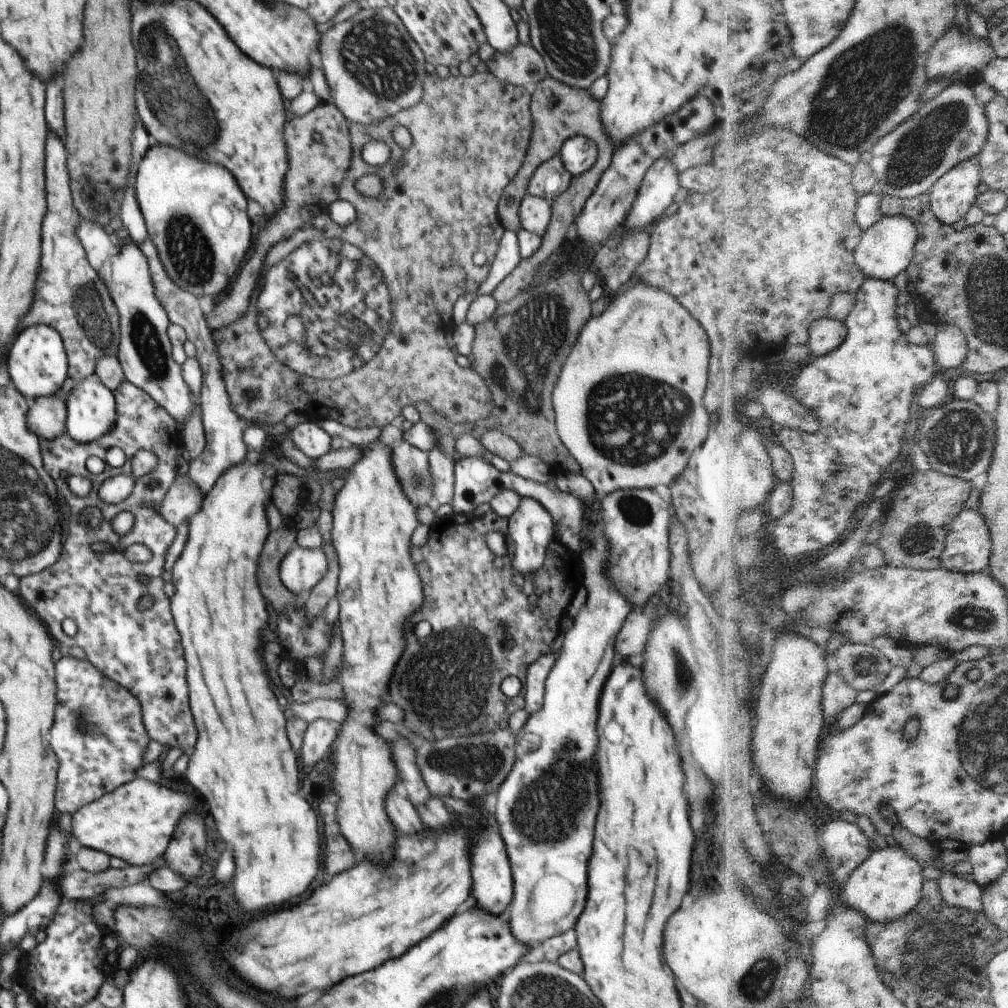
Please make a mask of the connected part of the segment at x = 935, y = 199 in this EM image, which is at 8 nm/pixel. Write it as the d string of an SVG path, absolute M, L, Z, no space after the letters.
M978 157L958 165L932 190L931 205L935 215L944 224L958 224L977 204L982 182L982 165Z

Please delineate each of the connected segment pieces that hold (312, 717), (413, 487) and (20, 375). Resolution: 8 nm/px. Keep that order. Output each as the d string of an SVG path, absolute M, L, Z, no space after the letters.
M316 698L316 700L306 702L306 704L298 704L296 701L288 704L284 714L286 719L297 717L308 724L318 719L342 723L346 718L347 711L347 704L341 699Z
M402 439L391 449L391 463L406 498L415 506L430 506L434 499L429 454Z
M48 325L26 327L9 350L7 369L12 384L29 401L58 392L68 378L67 352L58 331Z

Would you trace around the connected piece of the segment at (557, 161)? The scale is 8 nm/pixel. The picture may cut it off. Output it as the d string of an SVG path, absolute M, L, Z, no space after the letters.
M557 154L538 166L529 181L527 192L552 203L569 187L571 179L571 174L566 170L563 160Z

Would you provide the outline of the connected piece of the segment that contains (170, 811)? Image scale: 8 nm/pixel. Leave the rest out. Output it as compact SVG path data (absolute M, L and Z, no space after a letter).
M143 777L134 778L72 814L71 838L80 847L102 851L132 866L144 866L162 858L169 845L168 836L172 838L180 816L190 812L192 806L194 800L186 794L166 790Z

